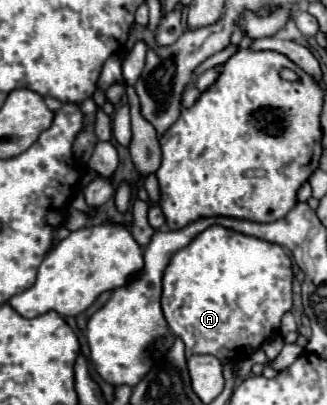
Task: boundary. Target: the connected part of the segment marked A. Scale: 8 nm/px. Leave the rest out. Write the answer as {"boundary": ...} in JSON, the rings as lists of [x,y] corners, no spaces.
{"boundary":[[[210,225],[198,237],[194,237],[194,241],[190,245],[186,245],[180,251],[176,251],[172,255],[166,271],[164,271],[164,277],[162,277],[162,313],[164,313],[164,319],[166,319],[168,327],[174,331],[174,335],[184,341],[184,345],[186,345],[186,357],[208,353],[208,355],[218,357],[222,363],[226,363],[226,361],[238,363],[238,361],[250,357],[266,339],[270,339],[272,335],[276,335],[276,331],[280,327],[282,315],[286,311],[290,311],[290,309],[292,309],[292,263],[290,263],[288,253],[284,251],[284,247],[276,245],[276,243],[262,241],[258,237],[250,237],[250,235],[238,233],[238,231],[222,227],[222,225]]]}

